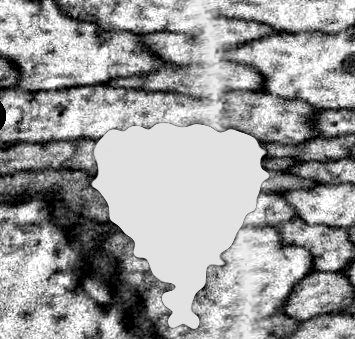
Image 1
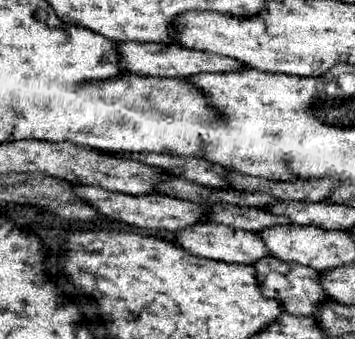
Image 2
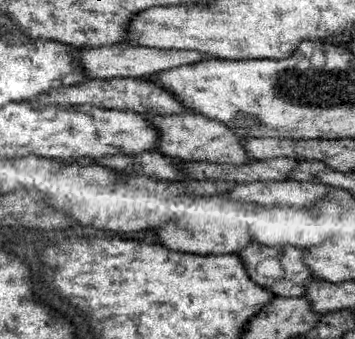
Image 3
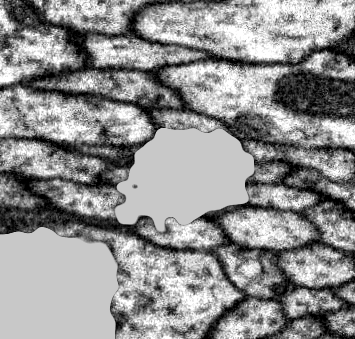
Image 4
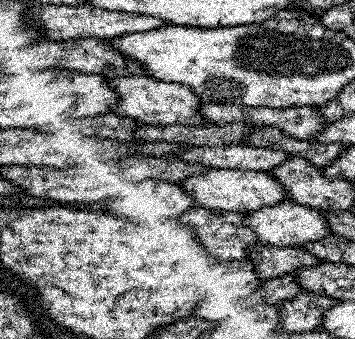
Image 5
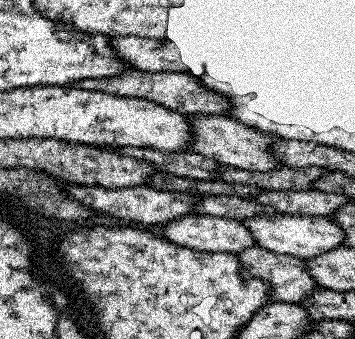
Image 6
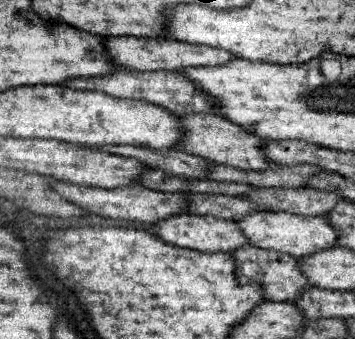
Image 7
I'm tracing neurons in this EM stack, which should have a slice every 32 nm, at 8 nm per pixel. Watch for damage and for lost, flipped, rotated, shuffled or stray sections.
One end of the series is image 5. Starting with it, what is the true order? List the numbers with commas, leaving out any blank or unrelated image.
5, 4, 3, 2, 7, 6, 1

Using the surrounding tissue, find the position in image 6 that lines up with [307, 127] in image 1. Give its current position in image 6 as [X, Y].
[279, 157]

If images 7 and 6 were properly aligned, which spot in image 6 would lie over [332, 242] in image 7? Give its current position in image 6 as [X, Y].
[332, 242]

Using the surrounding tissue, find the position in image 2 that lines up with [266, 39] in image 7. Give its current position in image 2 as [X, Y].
[285, 50]

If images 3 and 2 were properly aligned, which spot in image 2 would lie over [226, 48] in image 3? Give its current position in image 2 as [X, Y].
[257, 59]

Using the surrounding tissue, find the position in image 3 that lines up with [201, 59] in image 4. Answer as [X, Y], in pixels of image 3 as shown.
[189, 61]

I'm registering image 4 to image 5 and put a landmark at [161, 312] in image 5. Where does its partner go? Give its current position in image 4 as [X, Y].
[171, 333]

